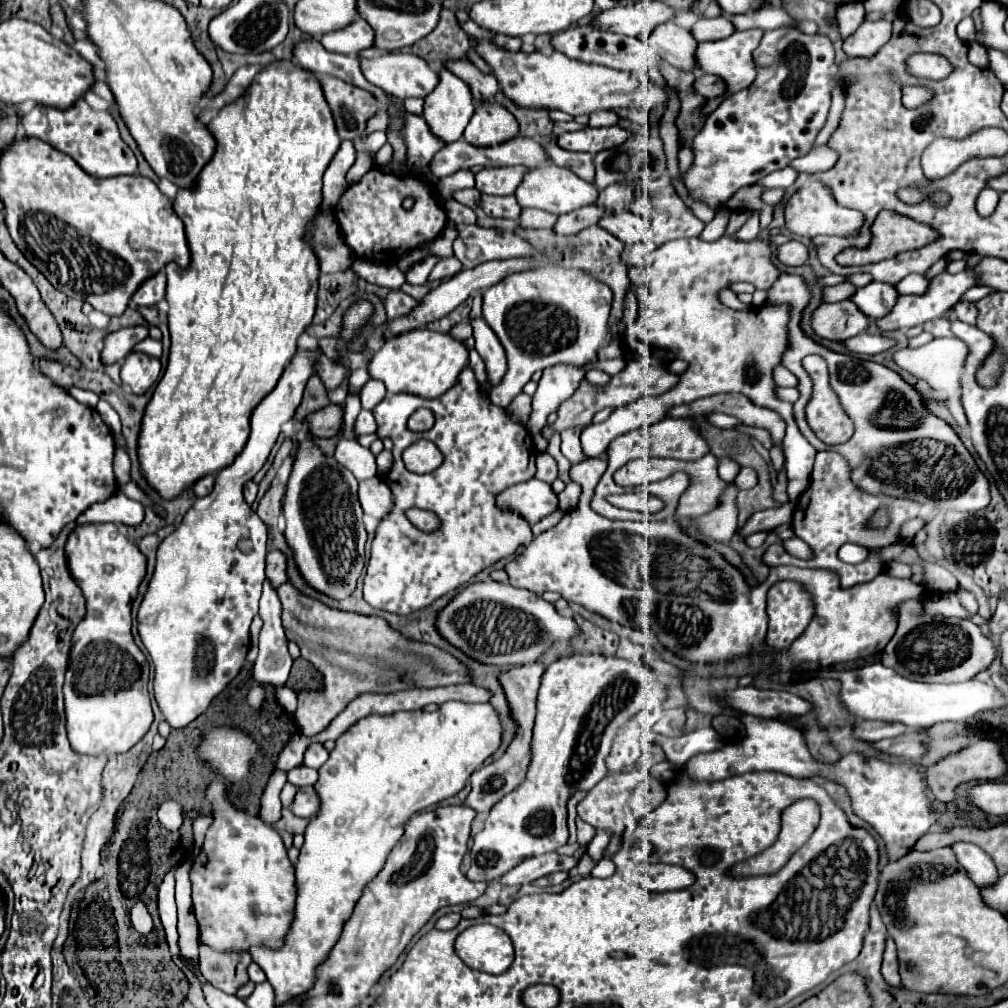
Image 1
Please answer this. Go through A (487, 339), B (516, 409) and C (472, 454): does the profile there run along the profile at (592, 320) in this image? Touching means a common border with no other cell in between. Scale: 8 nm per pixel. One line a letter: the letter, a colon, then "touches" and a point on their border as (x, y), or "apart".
A: touches (502, 347)
B: touches (513, 399)
C: touches (494, 404)

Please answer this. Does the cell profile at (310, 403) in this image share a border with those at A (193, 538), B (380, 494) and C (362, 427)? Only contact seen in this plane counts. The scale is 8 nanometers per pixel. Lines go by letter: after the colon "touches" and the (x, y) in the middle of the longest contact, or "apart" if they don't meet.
A: touches (303, 394)
B: apart
C: apart

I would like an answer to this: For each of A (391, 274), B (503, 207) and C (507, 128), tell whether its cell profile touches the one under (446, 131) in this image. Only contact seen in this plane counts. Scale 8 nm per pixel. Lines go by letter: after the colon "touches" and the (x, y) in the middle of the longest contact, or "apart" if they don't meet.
A: apart
B: apart
C: touches (469, 121)

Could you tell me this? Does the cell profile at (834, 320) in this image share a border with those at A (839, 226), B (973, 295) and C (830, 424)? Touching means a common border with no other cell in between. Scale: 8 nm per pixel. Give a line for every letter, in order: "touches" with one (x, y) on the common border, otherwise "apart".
A: apart
B: apart
C: apart

